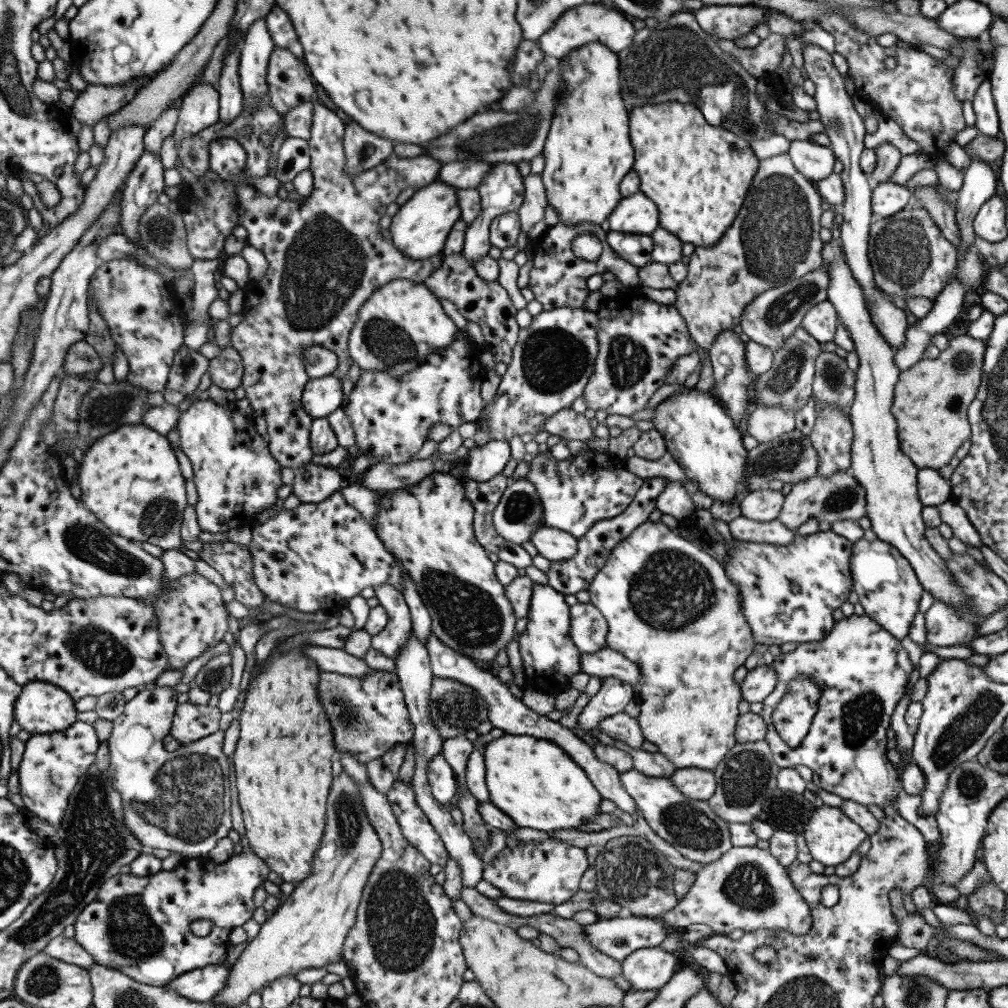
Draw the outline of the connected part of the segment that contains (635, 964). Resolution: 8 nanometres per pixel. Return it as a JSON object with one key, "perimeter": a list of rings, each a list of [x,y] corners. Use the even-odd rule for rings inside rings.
{"perimeter":[[[659,946],[634,950],[621,965],[630,990],[659,990],[676,972],[674,954]]]}

